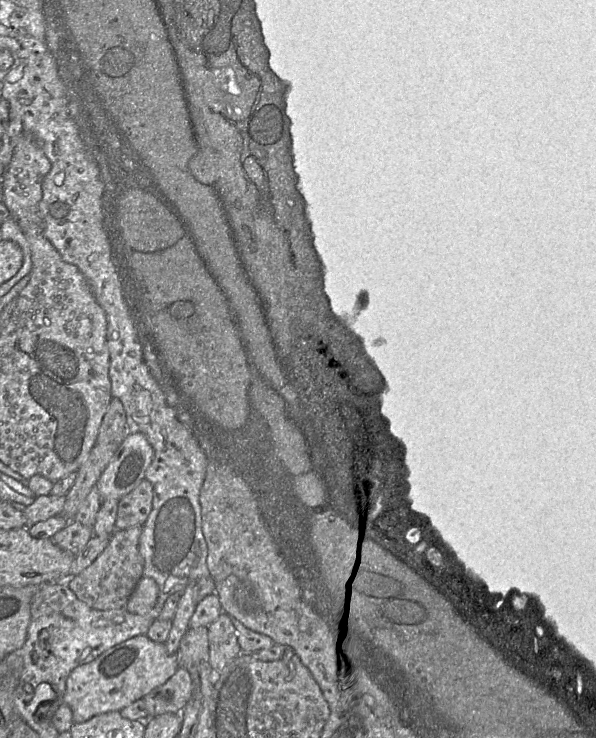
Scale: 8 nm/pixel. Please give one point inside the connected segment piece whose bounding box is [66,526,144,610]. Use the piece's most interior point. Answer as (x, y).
(106, 584)

